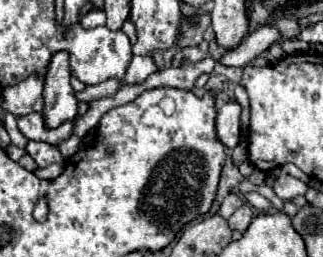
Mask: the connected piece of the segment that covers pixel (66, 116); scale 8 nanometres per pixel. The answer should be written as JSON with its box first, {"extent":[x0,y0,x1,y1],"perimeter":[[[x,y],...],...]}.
{"extent":[43,52,79,126],"perimeter":[[[59,52],[53,56],[49,64],[49,72],[45,78],[45,90],[43,90],[43,118],[45,126],[61,126],[65,122],[71,122],[79,114],[79,100],[75,98],[75,92],[69,84],[69,54]]]}

